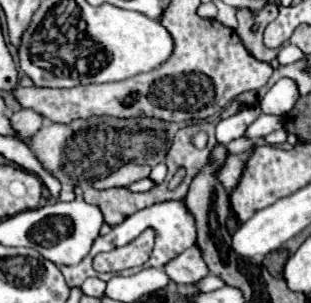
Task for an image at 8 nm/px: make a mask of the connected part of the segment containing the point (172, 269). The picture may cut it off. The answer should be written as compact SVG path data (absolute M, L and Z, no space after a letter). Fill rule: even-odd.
M195 245L183 251L183 255L175 257L171 263L167 263L165 271L175 283L187 283L187 285L195 285L209 275L209 269L201 257L201 251Z

